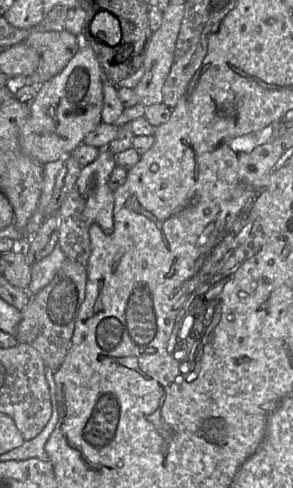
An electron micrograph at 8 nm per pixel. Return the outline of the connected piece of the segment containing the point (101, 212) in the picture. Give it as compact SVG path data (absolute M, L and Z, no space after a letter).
M106 148L89 165L83 167L71 192L62 201L56 215L59 219L58 245L66 259L87 265L91 254L89 228L92 224L100 226L104 234L113 232L114 191L108 181L116 167L114 155Z

